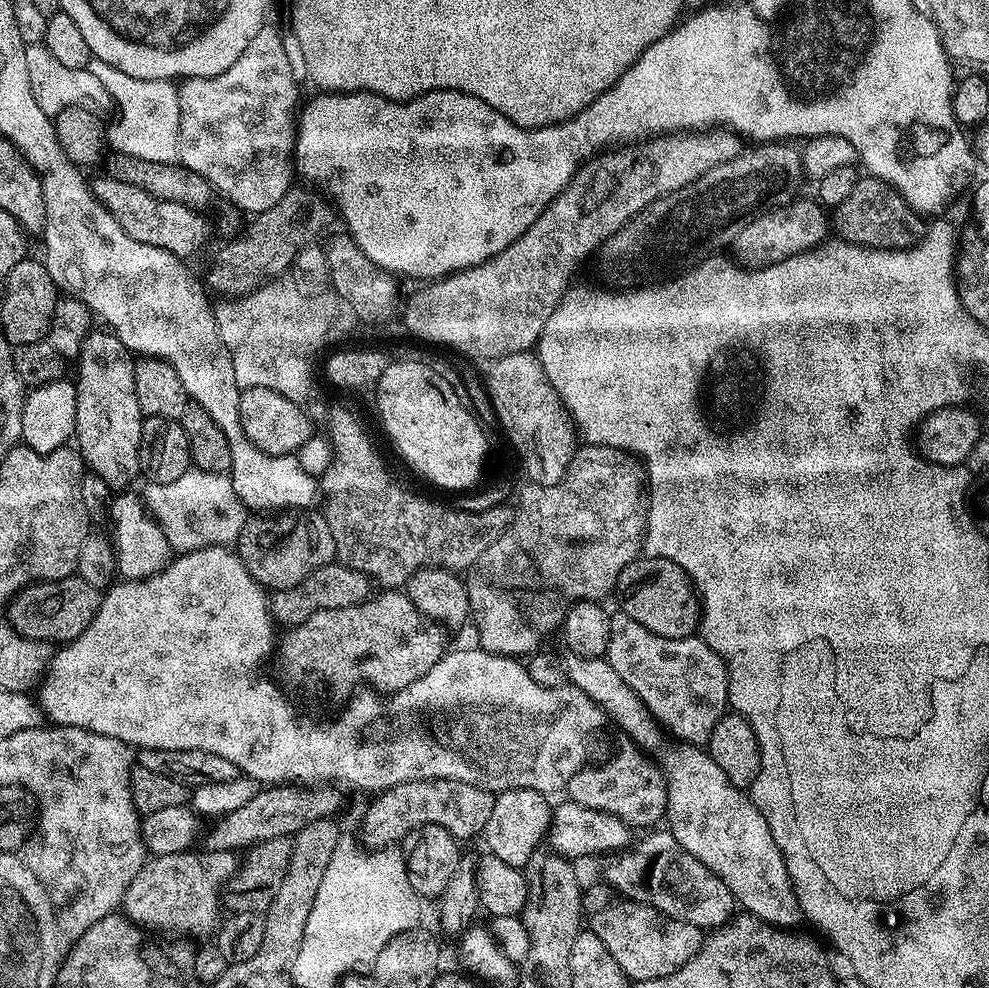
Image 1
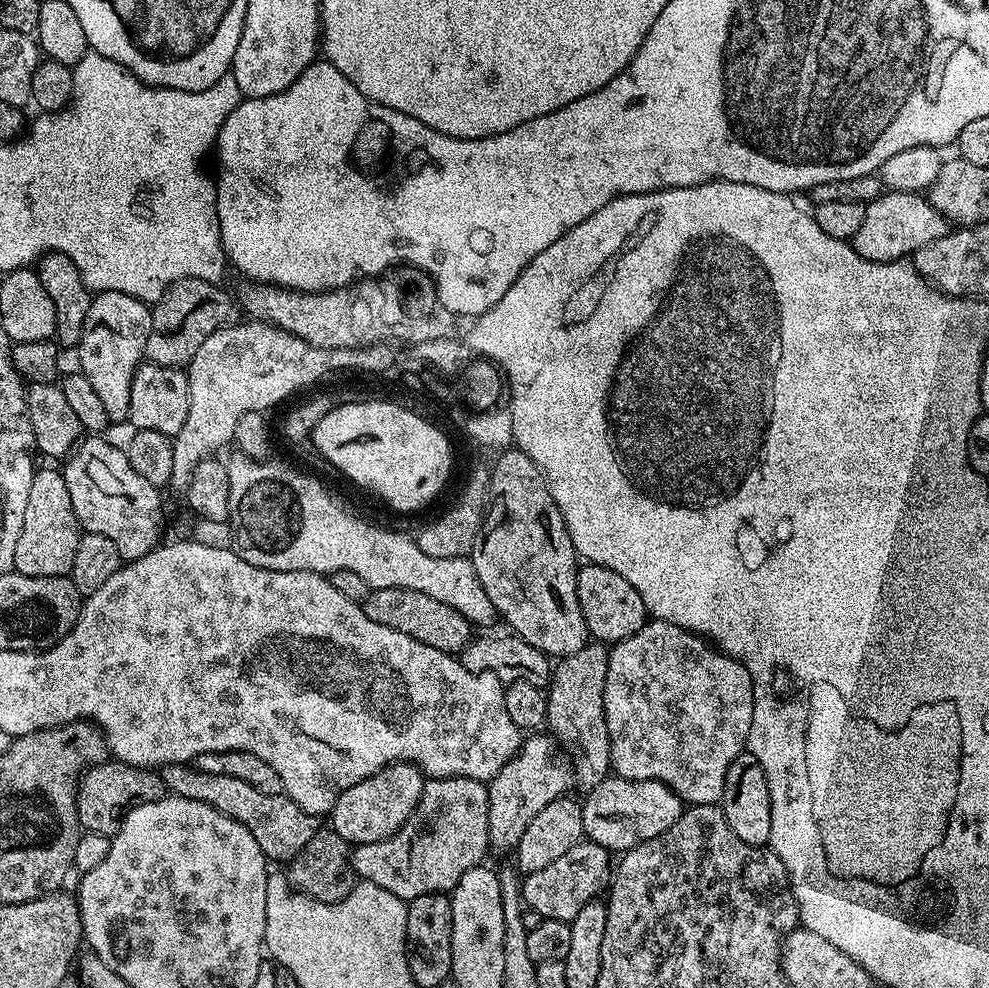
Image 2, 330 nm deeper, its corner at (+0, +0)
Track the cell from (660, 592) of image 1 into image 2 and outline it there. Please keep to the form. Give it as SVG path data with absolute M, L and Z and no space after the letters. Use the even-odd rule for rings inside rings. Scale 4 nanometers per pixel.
M587 562L579 565L576 573L578 582L578 606L582 606L582 618L586 618L589 637L596 642L615 642L625 640L638 630L649 619L646 606L642 602L642 594L622 578L614 570L601 564Z

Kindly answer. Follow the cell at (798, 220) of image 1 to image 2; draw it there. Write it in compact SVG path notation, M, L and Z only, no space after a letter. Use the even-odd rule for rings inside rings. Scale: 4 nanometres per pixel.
M885 191L877 200L866 204L866 218L862 218L862 227L851 238L853 250L870 262L890 262L911 257L922 246L930 246L947 235L950 222L928 201L927 195L918 192Z

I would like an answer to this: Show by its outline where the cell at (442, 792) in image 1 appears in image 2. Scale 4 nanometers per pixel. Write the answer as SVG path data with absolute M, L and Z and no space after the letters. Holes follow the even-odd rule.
M437 776L425 779L422 798L414 806L414 814L390 838L378 842L357 844L351 849L352 869L365 884L382 886L390 890L399 900L405 902L431 892L451 893L452 888L466 874L466 870L477 867L484 855L489 855L488 823L490 822L490 802L488 784L483 780L465 776Z

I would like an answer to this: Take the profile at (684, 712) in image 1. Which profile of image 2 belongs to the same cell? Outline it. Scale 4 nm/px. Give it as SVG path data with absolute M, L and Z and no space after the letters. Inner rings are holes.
M649 619L634 634L625 640L615 641L611 645L606 666L606 686L604 687L604 713L606 714L606 730L610 738L610 758L612 759L611 771L617 776L627 780L657 780L672 788L674 794L685 805L714 804L719 805L724 798L724 783L726 782L726 770L730 770L730 762L738 758L738 754L746 751L748 735L750 734L750 722L754 718L754 690L752 689L752 675L746 670L746 666L727 656L725 652L713 646L705 637L698 636L694 632L687 632L684 628L674 626L665 620Z

